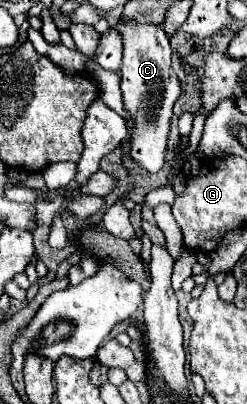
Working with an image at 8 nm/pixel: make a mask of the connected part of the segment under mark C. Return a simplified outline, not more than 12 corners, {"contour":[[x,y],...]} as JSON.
{"contour":[[161,25],[115,27],[131,155],[157,173],[181,95]]}

